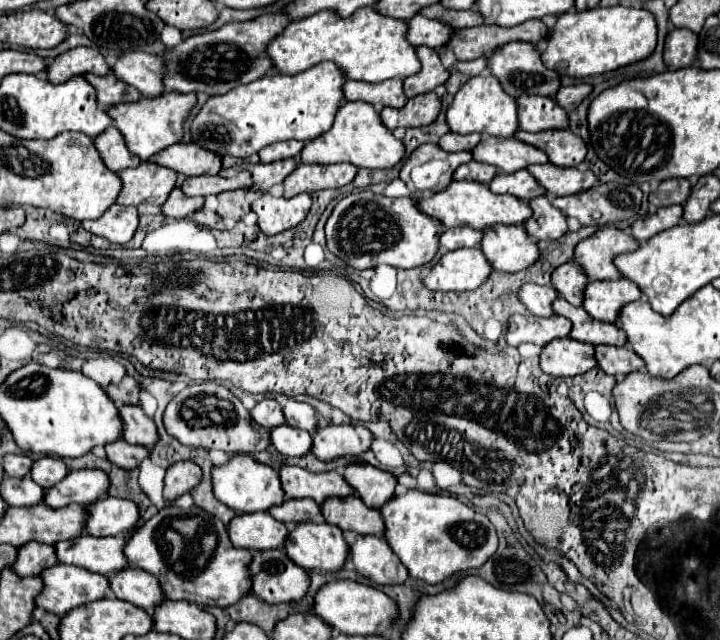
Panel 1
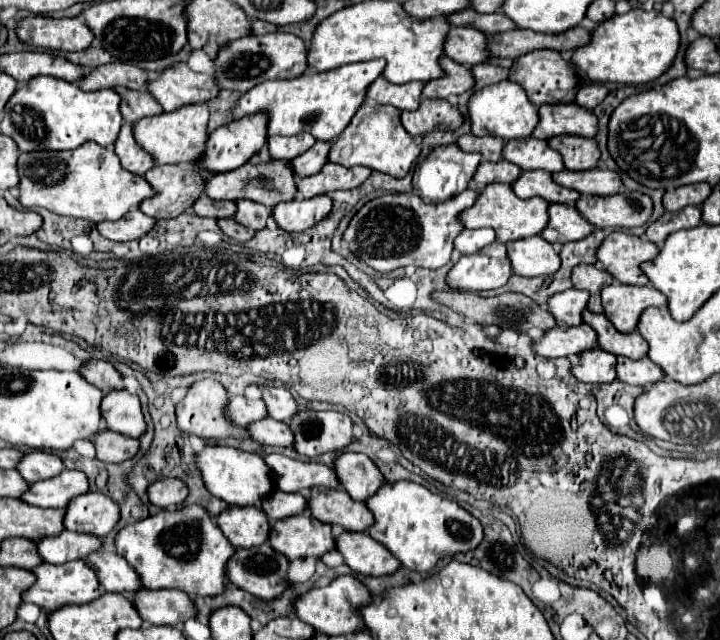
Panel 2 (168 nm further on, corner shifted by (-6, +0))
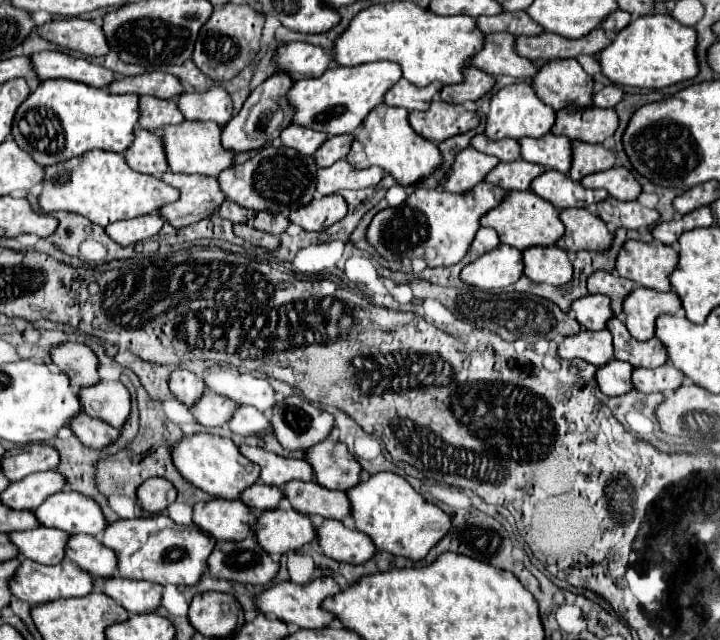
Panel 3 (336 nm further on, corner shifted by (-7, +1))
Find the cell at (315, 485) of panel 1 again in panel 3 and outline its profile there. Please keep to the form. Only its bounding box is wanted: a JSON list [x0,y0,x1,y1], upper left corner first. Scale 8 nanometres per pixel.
[240,445,314,487]

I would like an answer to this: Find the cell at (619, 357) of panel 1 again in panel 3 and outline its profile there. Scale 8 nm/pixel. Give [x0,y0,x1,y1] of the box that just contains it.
[632,363,684,395]

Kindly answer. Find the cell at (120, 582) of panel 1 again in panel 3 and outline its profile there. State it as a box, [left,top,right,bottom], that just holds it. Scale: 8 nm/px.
[66,535,118,579]

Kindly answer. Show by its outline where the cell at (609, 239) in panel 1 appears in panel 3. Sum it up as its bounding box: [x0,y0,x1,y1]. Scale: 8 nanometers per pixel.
[616,239,678,291]

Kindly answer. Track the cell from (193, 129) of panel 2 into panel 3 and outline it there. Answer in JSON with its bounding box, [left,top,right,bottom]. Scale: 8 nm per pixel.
[162,121,234,177]

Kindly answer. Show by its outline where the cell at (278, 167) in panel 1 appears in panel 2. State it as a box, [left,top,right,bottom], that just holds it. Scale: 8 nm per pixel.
[293,140,331,176]

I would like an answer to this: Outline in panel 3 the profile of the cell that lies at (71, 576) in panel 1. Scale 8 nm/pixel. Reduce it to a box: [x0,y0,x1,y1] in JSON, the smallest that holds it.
[10,559,94,605]

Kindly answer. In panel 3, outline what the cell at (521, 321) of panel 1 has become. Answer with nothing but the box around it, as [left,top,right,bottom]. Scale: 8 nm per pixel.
[558,329,614,367]

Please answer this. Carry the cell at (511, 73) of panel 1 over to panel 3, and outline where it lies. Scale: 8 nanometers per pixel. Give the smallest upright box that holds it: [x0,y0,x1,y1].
[532,59,594,111]

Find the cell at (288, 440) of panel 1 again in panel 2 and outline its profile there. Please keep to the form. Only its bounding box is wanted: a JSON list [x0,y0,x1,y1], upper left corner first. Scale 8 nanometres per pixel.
[247,418,293,446]

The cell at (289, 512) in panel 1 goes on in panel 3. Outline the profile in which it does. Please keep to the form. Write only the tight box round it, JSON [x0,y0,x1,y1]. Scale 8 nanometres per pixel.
[240,483,284,511]

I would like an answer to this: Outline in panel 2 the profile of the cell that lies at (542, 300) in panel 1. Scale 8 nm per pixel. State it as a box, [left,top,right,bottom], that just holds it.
[549,288,589,326]

